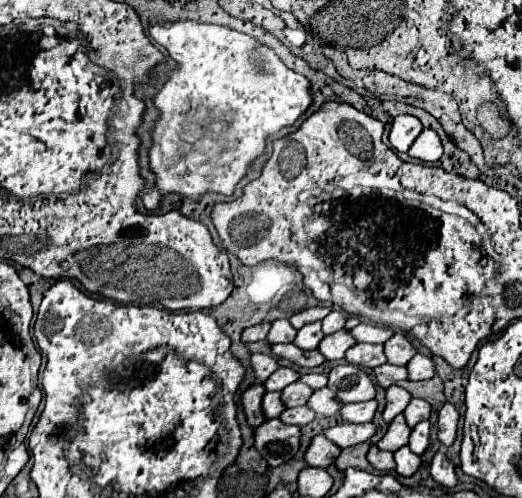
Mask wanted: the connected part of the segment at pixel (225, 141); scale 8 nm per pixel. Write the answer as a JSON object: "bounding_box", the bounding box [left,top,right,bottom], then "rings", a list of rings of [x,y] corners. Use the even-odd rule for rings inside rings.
{"bounding_box":[142,22,310,210],"rings":[[[174,22],[164,26],[150,24],[150,36],[162,44],[176,62],[180,62],[180,68],[154,98],[154,104],[162,112],[158,128],[160,124],[166,128],[162,128],[164,132],[160,134],[152,134],[156,148],[150,152],[150,166],[158,176],[158,184],[156,190],[142,194],[142,202],[148,210],[152,210],[158,206],[160,196],[168,192],[178,192],[196,200],[204,192],[222,192],[230,196],[252,160],[264,152],[266,138],[282,126],[294,124],[296,118],[310,106],[310,82],[302,74],[286,68],[270,48],[258,44],[252,36],[224,26],[196,22]]]}

